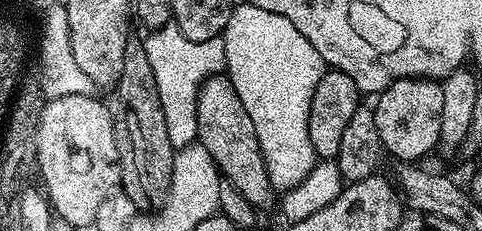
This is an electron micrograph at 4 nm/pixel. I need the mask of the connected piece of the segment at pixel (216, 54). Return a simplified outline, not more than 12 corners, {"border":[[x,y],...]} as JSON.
{"border":[[175,23],[144,41],[173,146],[197,140],[198,91],[224,69],[224,38]]}

